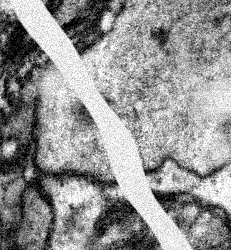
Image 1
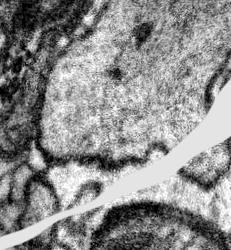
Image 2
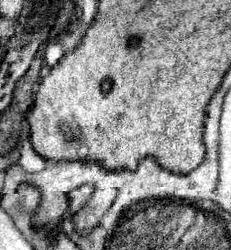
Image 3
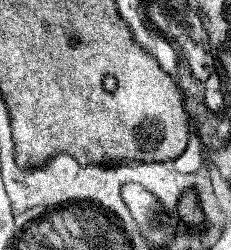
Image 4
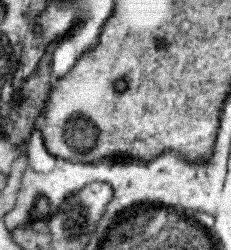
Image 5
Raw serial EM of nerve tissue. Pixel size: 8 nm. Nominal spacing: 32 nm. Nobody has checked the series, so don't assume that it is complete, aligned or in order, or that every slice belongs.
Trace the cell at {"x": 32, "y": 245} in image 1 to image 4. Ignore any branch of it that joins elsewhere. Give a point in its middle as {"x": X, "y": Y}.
{"x": 189, "y": 213}

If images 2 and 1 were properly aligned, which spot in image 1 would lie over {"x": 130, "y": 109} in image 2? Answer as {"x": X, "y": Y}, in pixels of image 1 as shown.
{"x": 146, "y": 114}

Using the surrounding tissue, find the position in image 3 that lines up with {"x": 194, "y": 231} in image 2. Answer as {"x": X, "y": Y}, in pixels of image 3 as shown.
{"x": 197, "y": 211}

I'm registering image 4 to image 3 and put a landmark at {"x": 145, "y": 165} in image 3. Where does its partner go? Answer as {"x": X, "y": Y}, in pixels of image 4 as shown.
{"x": 68, "y": 163}

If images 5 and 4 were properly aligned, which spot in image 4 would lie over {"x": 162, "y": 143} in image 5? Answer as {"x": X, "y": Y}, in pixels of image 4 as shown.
{"x": 68, "y": 143}

